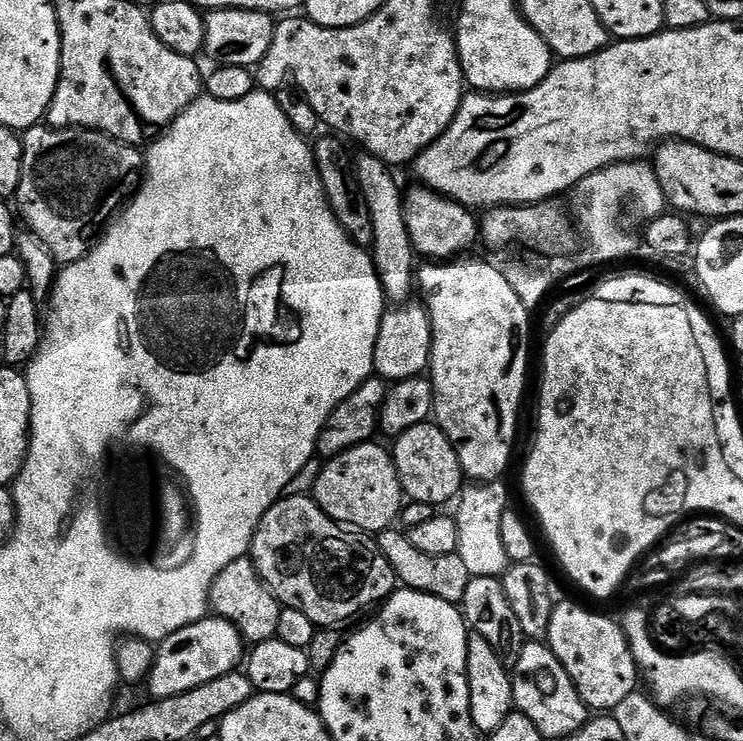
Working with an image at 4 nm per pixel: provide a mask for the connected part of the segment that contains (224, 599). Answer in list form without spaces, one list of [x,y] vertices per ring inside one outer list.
[[[242,555],[234,562],[230,562],[214,578],[212,587],[208,591],[208,606],[215,615],[222,620],[229,620],[231,624],[240,632],[241,637],[249,645],[255,646],[273,639],[278,628],[278,614],[282,607],[276,595],[264,585],[260,575],[256,573],[256,568],[252,565],[251,559],[247,555]]]

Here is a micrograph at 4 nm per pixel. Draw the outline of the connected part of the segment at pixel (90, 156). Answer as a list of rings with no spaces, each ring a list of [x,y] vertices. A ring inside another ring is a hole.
[[[44,122],[27,129],[22,139],[22,172],[14,197],[19,219],[21,216],[28,223],[25,224],[27,231],[34,233],[48,247],[57,265],[78,262],[139,192],[144,182],[145,153],[137,145],[123,144],[104,132],[95,132],[93,128],[54,128]]]

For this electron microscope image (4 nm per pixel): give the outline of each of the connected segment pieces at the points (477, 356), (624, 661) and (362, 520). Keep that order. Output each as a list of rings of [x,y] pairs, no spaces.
[[[453,258],[447,262],[428,262],[418,272],[418,292],[421,292],[422,303],[428,310],[428,318],[432,323],[432,352],[428,355],[427,375],[432,381],[432,410],[434,422],[444,431],[446,438],[454,446],[458,454],[460,468],[464,471],[465,477],[472,482],[487,482],[499,480],[505,474],[508,463],[512,460],[512,443],[518,440],[518,421],[522,415],[522,401],[525,399],[526,385],[528,379],[528,335],[532,332],[532,324],[528,321],[530,308],[523,304],[518,294],[503,276],[501,269],[484,260],[468,260],[469,258]]]
[[[557,603],[550,614],[546,643],[558,662],[562,662],[566,674],[570,674],[582,702],[589,709],[607,713],[614,710],[622,698],[637,691],[636,659],[632,656],[628,639],[624,637],[623,627],[617,621],[615,624],[610,617],[591,612],[580,604]]]
[[[376,442],[359,444],[342,454],[331,457],[316,476],[314,499],[331,520],[341,526],[351,526],[364,534],[379,534],[397,523],[402,507],[402,489],[389,449],[379,448]]]

